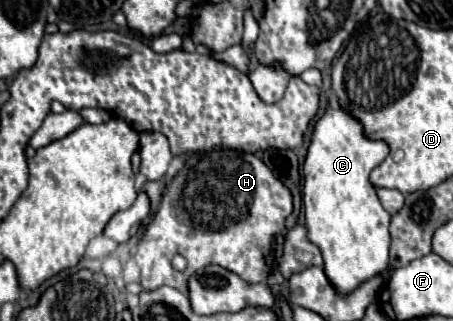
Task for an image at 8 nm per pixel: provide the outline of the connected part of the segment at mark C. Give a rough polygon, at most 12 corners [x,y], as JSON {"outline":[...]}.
{"outline":[[340,107],[304,161],[308,239],[338,295],[388,269],[388,157]]}

